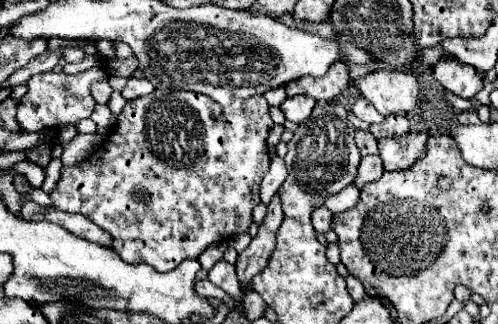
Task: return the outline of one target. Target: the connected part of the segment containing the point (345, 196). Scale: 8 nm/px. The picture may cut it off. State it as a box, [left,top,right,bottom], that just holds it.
[326,184,362,214]

